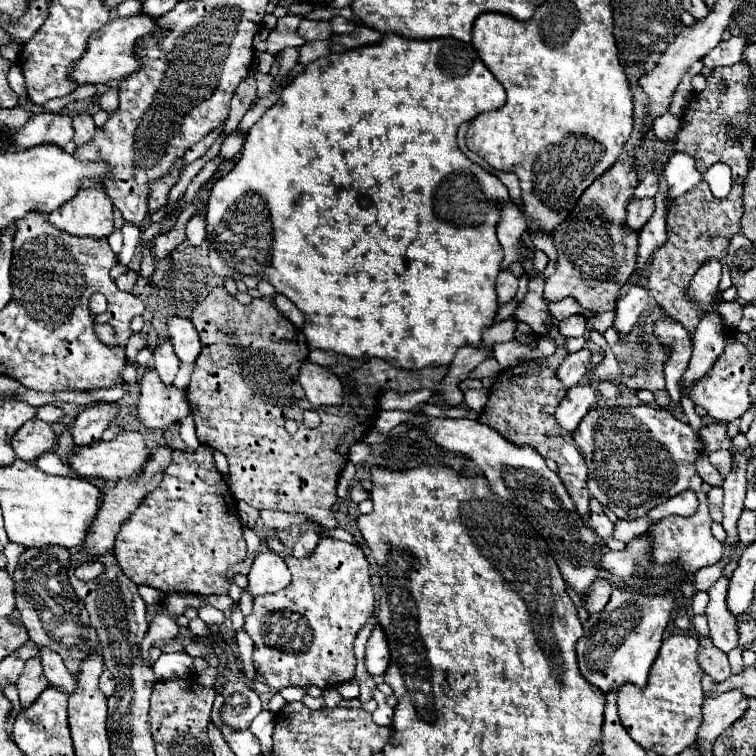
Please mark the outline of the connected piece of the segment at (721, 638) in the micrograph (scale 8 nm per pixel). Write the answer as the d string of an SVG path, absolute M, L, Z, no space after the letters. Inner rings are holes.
M720 577L710 589L710 601L706 607L708 615L708 627L710 627L710 639L714 647L722 649L724 653L732 651L738 645L738 629L736 629L736 617L726 607L726 593L728 593L728 579Z

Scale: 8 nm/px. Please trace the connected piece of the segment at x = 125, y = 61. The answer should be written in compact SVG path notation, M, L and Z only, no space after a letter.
M138 13L138 15L126 17L126 19L112 19L112 21L108 21L108 25L104 25L90 37L88 49L86 49L84 57L76 63L72 77L76 79L78 85L100 83L100 81L106 83L106 81L114 81L114 79L120 81L122 77L128 77L132 71L140 69L140 61L136 61L136 53L134 53L134 47L138 45L138 41L144 37L156 37L156 41L162 41L164 35L166 35L166 29L158 27L156 19L146 13Z

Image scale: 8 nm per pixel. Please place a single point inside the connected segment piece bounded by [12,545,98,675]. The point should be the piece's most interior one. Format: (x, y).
(52, 614)

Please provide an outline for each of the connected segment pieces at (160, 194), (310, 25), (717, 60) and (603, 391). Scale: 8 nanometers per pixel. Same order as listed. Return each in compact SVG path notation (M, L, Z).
M180 159L176 161L176 165L172 165L172 173L168 173L168 177L162 177L162 181L152 181L150 193L148 193L148 215L156 213L160 207L166 205L168 193L178 183L178 175L182 167L184 167L184 161Z
M304 19L298 33L302 37L306 37L306 41L316 41L316 39L330 39L334 31L330 27L330 21L326 21L326 19L318 19L318 21Z
M730 37L728 41L720 41L704 59L704 67L724 67L724 65L734 65L742 61L744 47L748 45L746 37Z
M598 381L594 387L596 387L598 395L600 395L604 401L610 401L610 399L614 399L614 397L618 395L618 387L616 387L612 381Z

